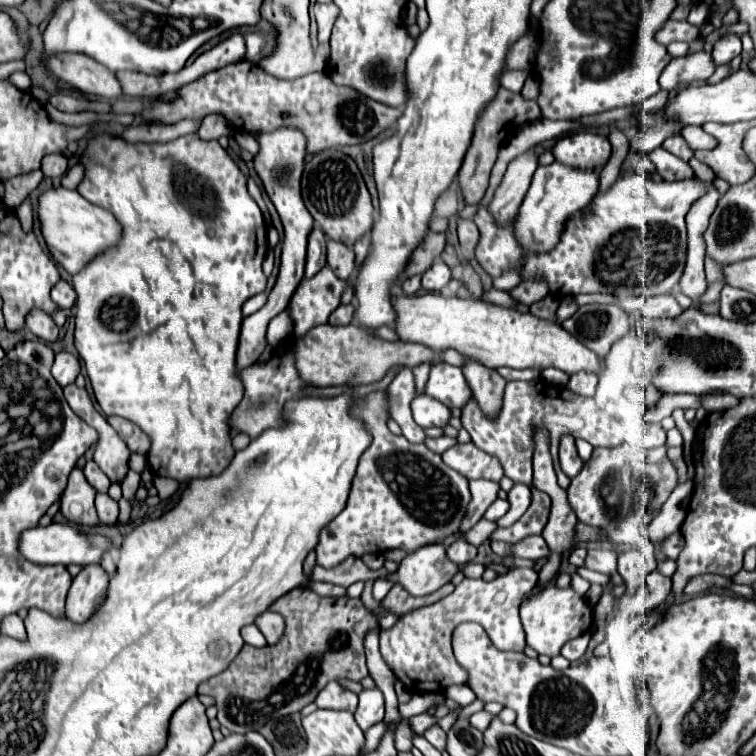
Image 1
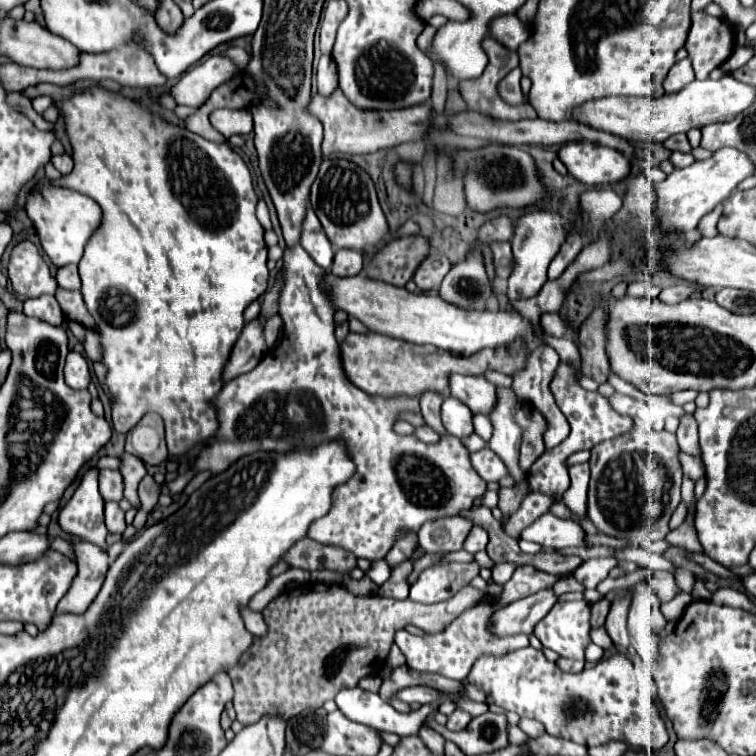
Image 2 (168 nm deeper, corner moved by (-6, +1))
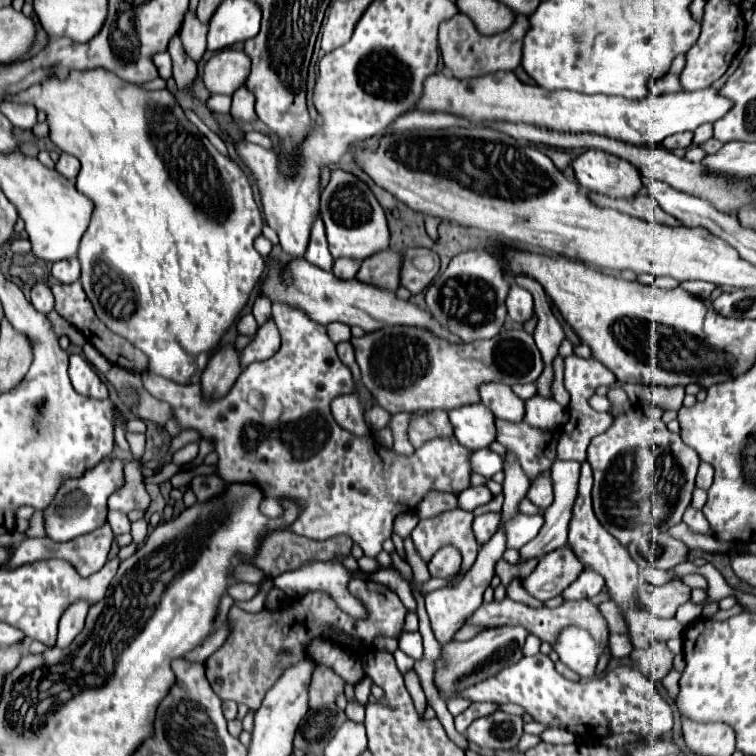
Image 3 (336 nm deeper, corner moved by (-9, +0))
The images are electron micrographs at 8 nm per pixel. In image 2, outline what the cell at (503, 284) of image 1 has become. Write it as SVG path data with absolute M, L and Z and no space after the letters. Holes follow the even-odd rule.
M534 211L524 215L514 231L514 237L510 239L512 249L514 249L514 257L516 257L516 265L514 271L508 279L508 299L510 301L518 301L518 299L530 299L534 295L538 295L538 291L542 289L542 285L546 283L546 271L550 261L554 259L554 255L558 253L560 245L564 243L564 229L562 229L564 221L548 211Z

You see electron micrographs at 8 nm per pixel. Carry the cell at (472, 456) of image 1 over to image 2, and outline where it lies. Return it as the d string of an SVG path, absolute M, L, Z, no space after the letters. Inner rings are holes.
M484 447L482 451L472 453L470 457L472 457L474 469L480 473L480 477L484 481L498 481L498 479L508 475L506 465L502 463L502 459L498 459L498 455L494 455L494 451L490 451L488 447Z

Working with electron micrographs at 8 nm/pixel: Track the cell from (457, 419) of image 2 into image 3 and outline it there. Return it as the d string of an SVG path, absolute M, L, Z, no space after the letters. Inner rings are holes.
M469 404L449 412L455 438L471 450L487 448L495 440L495 416L483 404Z

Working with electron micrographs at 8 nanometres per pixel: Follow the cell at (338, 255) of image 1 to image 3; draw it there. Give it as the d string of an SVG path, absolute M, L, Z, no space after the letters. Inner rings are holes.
M337 258L333 264L333 274L341 280L349 280L349 278L355 278L355 274L359 272L359 266L361 266L361 262L357 262L357 260Z

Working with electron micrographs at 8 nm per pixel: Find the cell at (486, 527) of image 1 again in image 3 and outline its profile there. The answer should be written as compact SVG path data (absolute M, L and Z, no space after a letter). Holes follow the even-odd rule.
M501 493L497 496L494 496L494 498L489 503L477 507L473 511L473 514L476 517L489 512L499 512L502 509L503 501L504 501L504 496L503 493Z

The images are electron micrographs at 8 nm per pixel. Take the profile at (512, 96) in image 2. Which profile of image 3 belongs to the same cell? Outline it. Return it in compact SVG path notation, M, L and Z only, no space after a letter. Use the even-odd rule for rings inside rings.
M441 72L425 80L423 98L417 108L453 112L469 120L509 120L527 122L559 132L595 132L629 144L661 144L663 138L687 130L695 130L705 122L717 122L729 108L733 100L719 94L719 88L709 86L693 92L675 92L663 96L647 96L643 100L627 100L623 96L607 94L581 94L569 90L545 90L539 86L523 84L513 72L497 72L469 80L457 80Z

